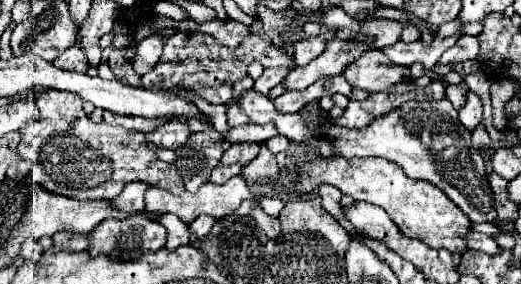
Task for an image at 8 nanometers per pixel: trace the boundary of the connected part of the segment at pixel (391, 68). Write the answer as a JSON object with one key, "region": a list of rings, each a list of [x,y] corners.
{"region":[[[370,50],[364,52],[356,62],[346,66],[344,76],[354,88],[380,92],[394,84],[406,82],[410,78],[410,72],[406,66],[392,64],[380,50]]]}

